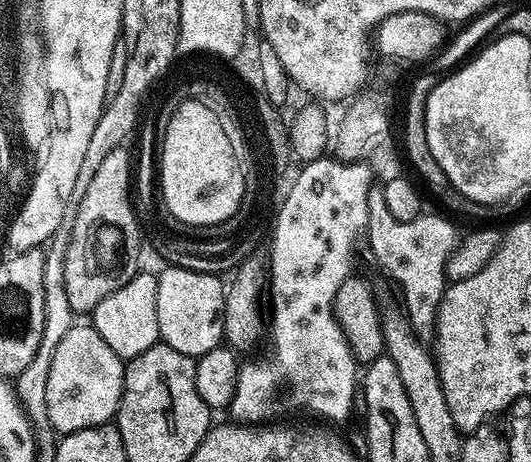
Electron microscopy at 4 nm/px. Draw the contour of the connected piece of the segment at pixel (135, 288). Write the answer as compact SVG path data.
M154 272L136 273L125 287L107 295L95 308L93 324L101 339L113 347L116 355L130 359L149 351L149 347L160 344L159 324L157 323L157 283L158 276Z

